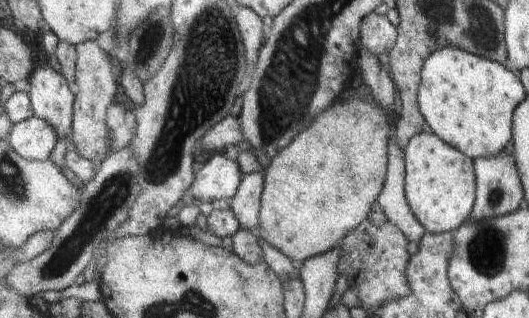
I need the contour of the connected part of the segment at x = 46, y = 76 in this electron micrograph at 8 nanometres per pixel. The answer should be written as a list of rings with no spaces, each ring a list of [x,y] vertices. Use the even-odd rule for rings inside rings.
[[[36,67],[29,82],[36,116],[55,128],[59,140],[71,138],[78,94],[69,87],[68,78],[53,67]]]

